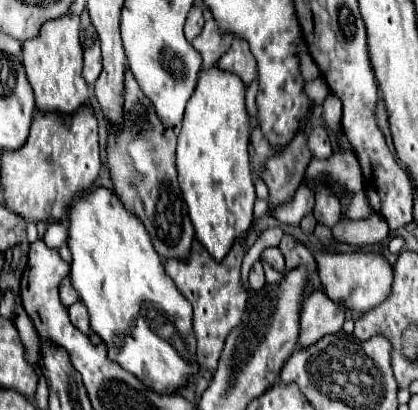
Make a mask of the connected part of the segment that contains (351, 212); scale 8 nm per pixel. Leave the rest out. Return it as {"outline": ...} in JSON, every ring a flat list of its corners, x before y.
{"outline":[[358,192,348,205,347,210,343,212,346,219,368,218,374,212,366,198,365,192]]}

